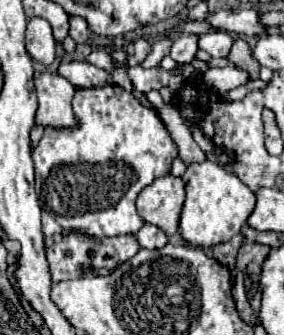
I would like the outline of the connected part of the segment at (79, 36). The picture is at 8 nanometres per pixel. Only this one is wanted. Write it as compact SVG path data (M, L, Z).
M71 16L69 18L71 22L71 30L69 30L69 36L77 42L77 44L85 44L87 38L89 38L89 28L87 28L87 22L79 16Z

